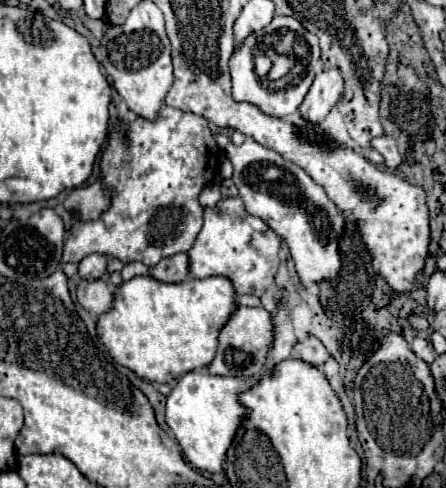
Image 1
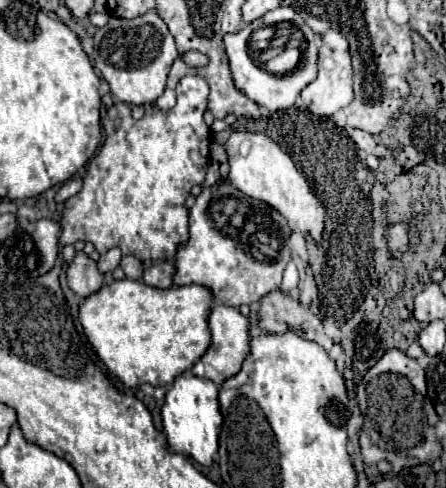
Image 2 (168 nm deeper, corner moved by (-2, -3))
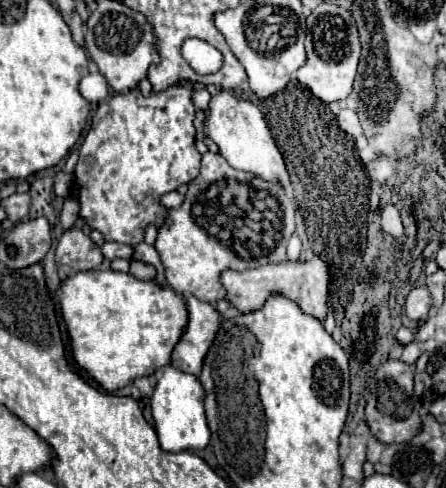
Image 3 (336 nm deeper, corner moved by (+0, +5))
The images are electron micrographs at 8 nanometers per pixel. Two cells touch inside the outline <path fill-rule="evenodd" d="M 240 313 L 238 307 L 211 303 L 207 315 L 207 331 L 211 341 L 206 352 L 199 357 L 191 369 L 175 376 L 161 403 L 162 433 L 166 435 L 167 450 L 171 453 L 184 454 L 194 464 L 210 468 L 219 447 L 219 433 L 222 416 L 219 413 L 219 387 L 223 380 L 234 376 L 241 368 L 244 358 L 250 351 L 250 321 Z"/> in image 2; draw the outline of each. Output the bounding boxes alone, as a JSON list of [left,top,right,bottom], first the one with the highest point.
[[191,303,250,387],[161,369,222,468]]

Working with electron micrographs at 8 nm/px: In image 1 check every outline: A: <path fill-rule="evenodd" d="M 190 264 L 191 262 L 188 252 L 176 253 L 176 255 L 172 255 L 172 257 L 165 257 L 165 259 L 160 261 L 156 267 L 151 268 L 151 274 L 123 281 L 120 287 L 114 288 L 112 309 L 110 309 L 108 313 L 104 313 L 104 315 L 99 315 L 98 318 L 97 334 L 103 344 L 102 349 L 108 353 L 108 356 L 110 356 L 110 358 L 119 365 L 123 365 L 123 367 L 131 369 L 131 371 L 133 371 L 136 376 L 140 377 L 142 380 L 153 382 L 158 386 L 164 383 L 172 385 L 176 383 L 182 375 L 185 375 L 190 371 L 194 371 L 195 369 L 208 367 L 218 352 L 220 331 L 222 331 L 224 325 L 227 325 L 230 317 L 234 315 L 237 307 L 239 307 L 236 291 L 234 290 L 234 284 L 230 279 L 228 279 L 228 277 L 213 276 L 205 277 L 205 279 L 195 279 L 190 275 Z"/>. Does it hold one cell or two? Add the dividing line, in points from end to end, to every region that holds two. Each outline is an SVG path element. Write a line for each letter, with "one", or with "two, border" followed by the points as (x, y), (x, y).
A: two, border (150, 275), (164, 282), (178, 282), (189, 275)

